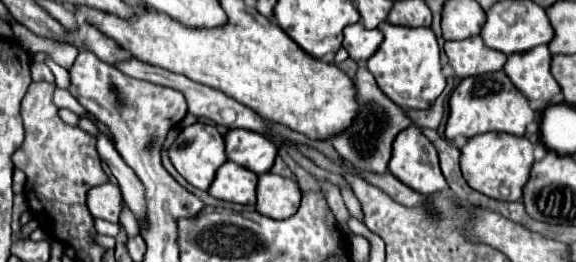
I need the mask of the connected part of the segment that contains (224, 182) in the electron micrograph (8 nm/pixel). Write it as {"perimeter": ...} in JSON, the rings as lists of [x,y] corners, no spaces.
{"perimeter":[[[227,160],[215,174],[209,194],[237,204],[255,204],[259,176],[231,160]]]}

